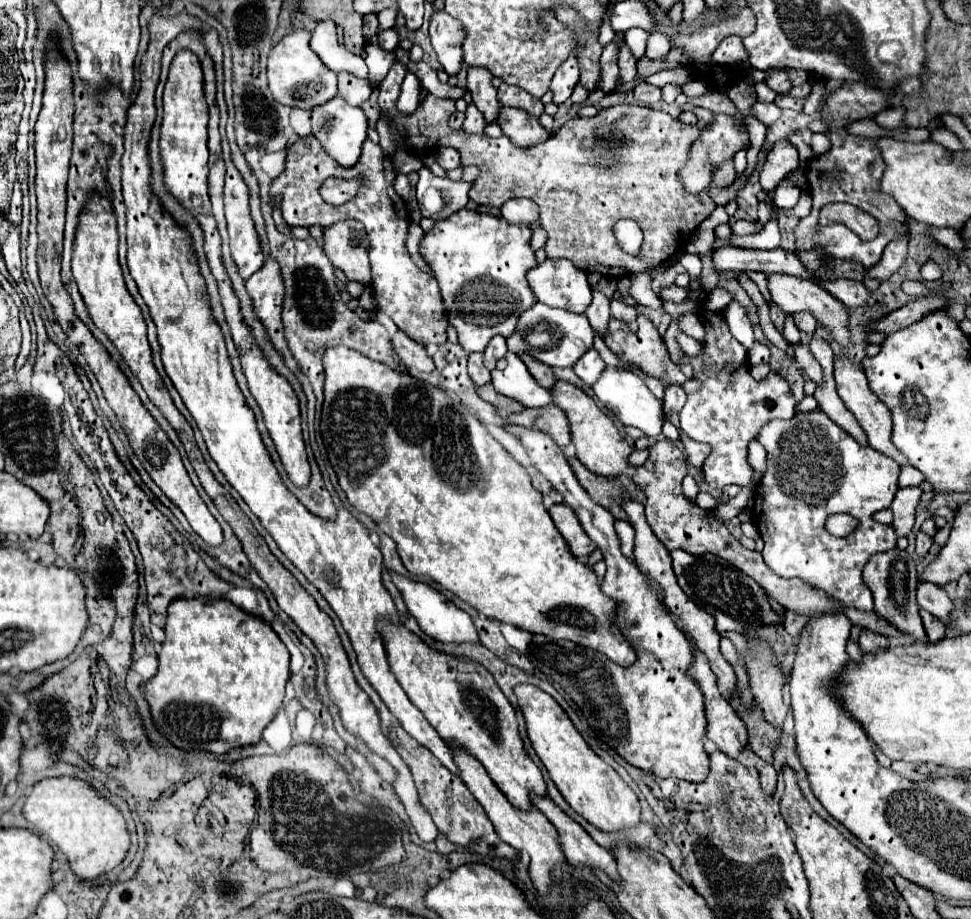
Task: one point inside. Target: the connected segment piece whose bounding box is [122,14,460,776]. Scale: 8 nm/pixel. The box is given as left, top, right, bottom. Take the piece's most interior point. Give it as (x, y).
(337, 556)

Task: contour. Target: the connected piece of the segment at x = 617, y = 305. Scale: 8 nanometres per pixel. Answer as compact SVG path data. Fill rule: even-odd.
M610 300L610 308L612 308L612 316L618 320L624 320L630 324L630 328L634 328L634 320L636 320L636 310L628 304L624 304L622 300Z

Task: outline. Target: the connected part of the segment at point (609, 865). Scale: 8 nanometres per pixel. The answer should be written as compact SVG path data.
M534 796L534 806L556 826L556 830L560 834L560 844L562 844L564 856L570 864L600 868L612 880L616 880L616 882L620 880L614 856L608 850L604 850L602 846L598 846L588 836L588 832L578 822L574 822L570 816L566 816L548 796L546 798Z

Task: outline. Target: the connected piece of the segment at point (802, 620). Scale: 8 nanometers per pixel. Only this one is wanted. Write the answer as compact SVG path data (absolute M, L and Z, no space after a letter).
M786 612L786 616L784 616L784 628L786 628L786 632L788 632L792 638L798 638L798 636L800 636L802 628L806 626L806 622L808 622L808 618L802 616L802 614Z

